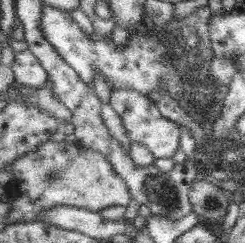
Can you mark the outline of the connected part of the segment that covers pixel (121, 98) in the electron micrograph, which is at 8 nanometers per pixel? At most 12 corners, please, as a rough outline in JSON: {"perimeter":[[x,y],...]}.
{"perimeter":[[116,89],[110,105],[132,142],[175,157],[181,127],[155,98]]}

